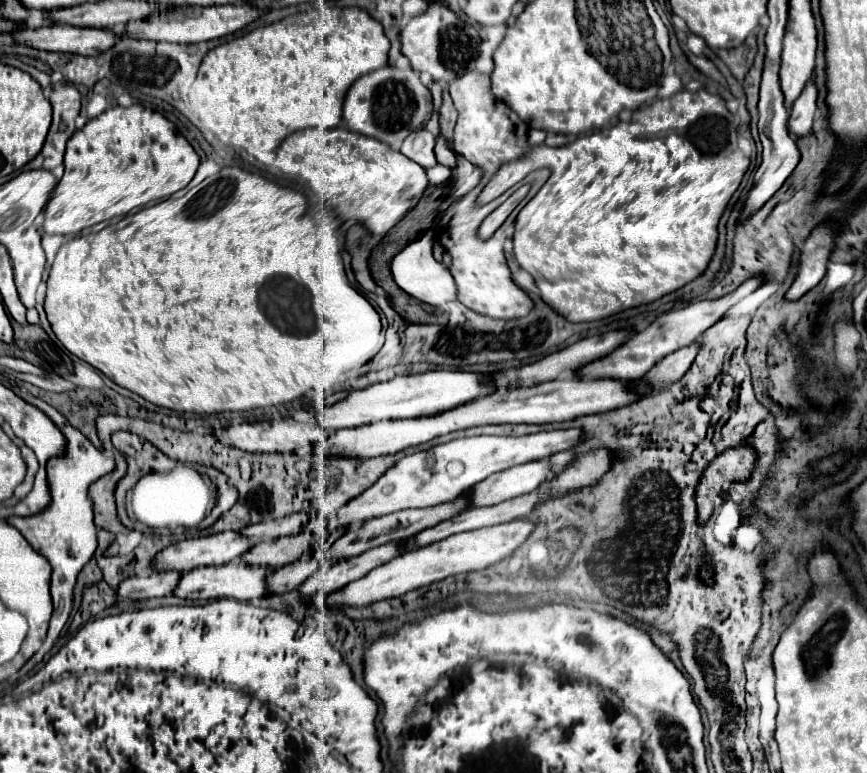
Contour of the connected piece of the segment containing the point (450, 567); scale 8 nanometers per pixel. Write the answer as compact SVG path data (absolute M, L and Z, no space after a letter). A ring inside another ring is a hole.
M515 518L507 524L497 524L497 526L487 526L487 528L479 528L479 530L469 530L463 534L453 534L447 536L445 540L427 544L423 548L405 552L401 556L397 556L395 560L381 564L379 568L371 570L367 576L363 576L361 580L355 580L351 584L347 584L341 592L333 592L333 594L317 594L315 596L315 604L319 608L323 606L343 606L343 604L351 604L351 606L367 606L371 602L377 600L387 600L387 598L395 598L395 596L403 596L409 590L417 590L421 586L429 586L433 582L439 582L447 576L455 576L455 574L463 574L463 572L475 572L475 570L485 570L493 564L497 564L499 560L511 556L535 530L535 522L529 518Z

